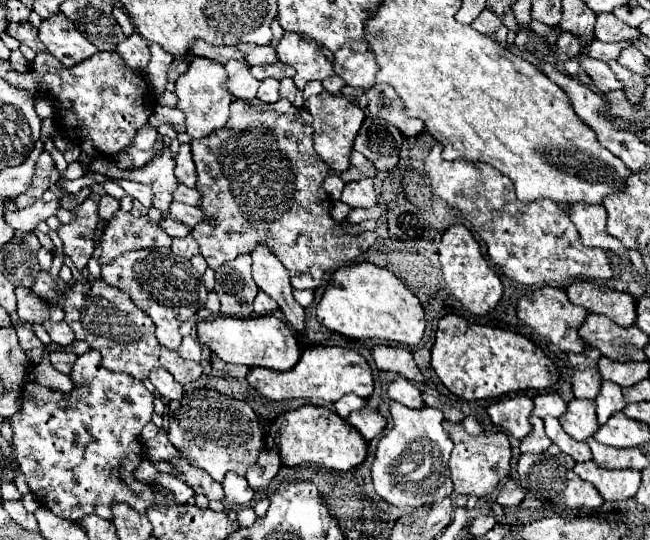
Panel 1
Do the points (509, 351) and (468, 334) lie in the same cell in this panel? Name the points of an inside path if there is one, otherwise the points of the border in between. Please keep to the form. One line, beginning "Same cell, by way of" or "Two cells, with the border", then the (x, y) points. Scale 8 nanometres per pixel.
Same cell, by way of (507, 350), (490, 334)

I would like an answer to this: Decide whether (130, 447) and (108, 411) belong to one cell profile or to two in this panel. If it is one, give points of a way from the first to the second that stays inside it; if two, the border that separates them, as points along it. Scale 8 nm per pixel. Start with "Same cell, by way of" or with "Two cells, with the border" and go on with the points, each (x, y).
Same cell, by way of (122, 449), (107, 437), (108, 422)

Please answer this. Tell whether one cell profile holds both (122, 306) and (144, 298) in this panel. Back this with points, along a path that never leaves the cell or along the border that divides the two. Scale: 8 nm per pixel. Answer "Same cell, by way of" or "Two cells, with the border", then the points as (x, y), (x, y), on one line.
Two cells, with the border (117, 288), (128, 294), (129, 298), (132, 298), (132, 301), (136, 304), (136, 307), (150, 317)

